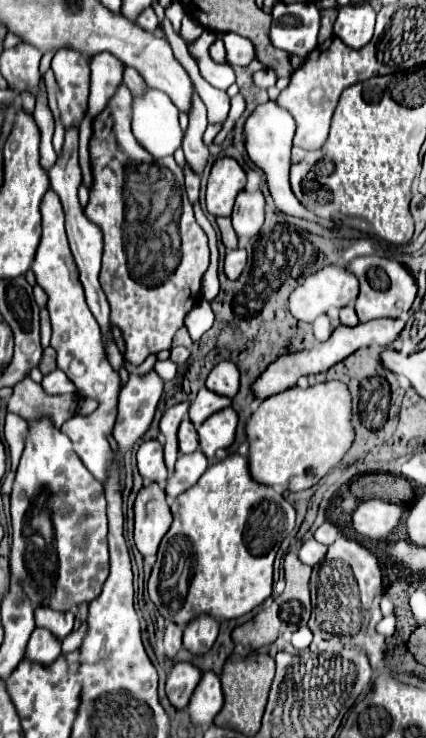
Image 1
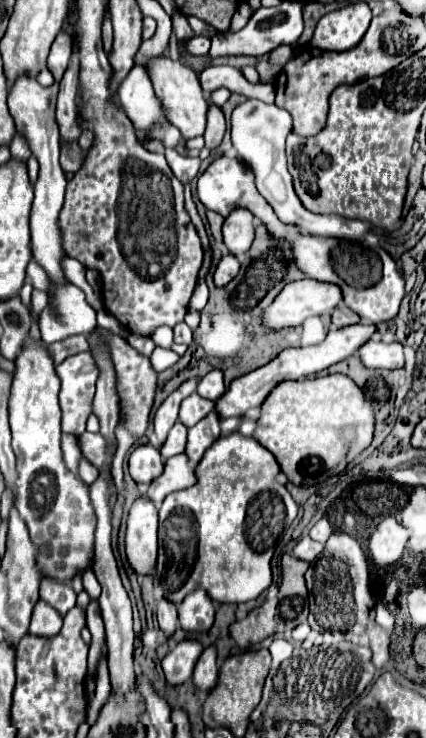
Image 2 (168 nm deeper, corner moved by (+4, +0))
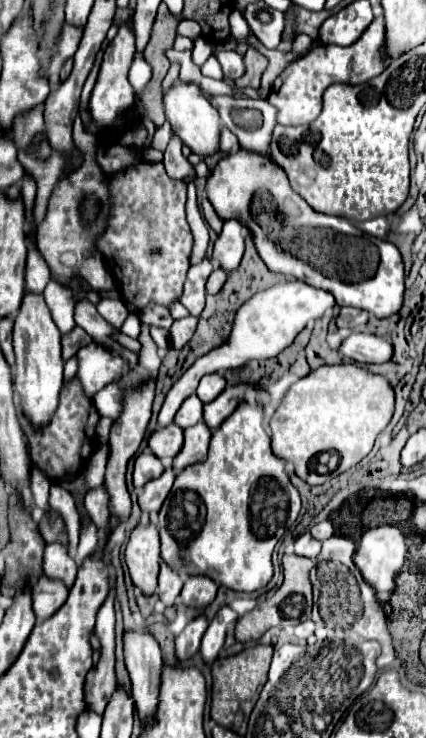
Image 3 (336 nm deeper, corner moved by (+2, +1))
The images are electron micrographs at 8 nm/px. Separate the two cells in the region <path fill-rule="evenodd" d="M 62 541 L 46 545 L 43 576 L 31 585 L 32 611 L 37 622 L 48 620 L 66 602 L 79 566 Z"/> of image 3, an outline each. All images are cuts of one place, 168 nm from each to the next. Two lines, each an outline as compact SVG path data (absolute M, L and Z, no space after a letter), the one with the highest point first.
M62 541L46 545L43 558L43 575L52 580L59 580L72 588L76 580L79 566L73 556L69 555L66 544Z
M46 575L31 585L32 611L37 622L48 620L66 602L69 589L62 581L52 580Z

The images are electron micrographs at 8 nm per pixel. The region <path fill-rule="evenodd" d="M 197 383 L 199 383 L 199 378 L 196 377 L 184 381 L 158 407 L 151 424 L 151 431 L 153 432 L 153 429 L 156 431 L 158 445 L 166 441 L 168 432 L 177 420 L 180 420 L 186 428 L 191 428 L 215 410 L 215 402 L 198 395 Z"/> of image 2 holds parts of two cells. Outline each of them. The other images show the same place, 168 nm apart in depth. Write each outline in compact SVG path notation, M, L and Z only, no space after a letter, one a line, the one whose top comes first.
M193 377L184 381L179 387L168 395L168 398L158 407L153 423L151 424L151 431L156 431L158 437L158 445L166 441L166 436L172 426L179 420L179 409L181 402L197 390L197 383L199 378Z
M195 391L181 402L179 420L186 428L191 428L213 410L215 402L204 399Z

